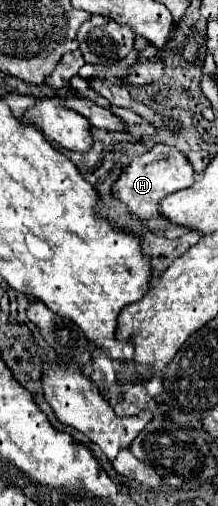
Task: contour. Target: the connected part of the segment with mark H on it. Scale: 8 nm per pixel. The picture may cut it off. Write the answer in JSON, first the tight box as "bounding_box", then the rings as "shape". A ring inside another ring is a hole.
{"bounding_box":[111,145,194,239],"shape":[[[154,145],[148,155],[132,159],[132,163],[124,167],[124,171],[120,173],[118,181],[111,187],[111,191],[118,201],[128,206],[132,215],[136,215],[148,223],[148,229],[154,235],[166,237],[166,239],[178,239],[184,233],[188,233],[188,229],[172,225],[168,219],[160,217],[160,201],[178,189],[190,187],[190,183],[194,183],[194,169],[192,169],[190,161],[182,153],[178,153],[178,149],[174,149],[174,147]]]}

